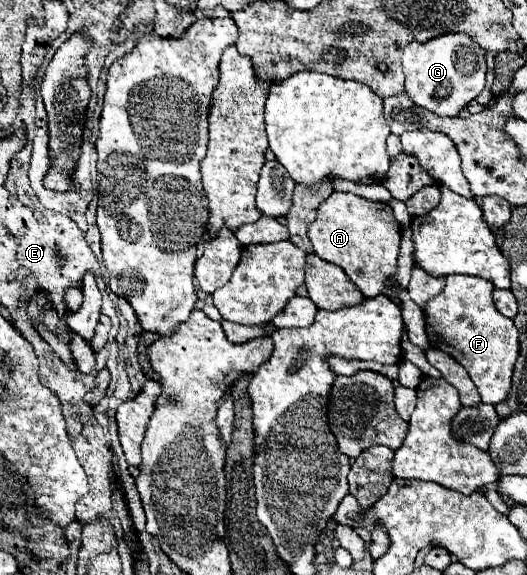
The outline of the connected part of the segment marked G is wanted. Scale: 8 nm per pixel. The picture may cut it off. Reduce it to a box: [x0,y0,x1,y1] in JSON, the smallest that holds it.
[403,33,485,117]

